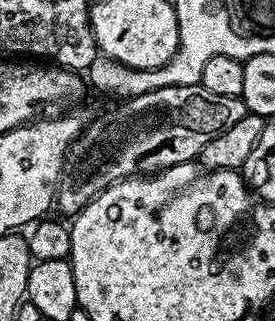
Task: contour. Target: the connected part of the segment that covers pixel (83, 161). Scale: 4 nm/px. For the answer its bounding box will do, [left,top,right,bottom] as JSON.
[56,84,246,216]

